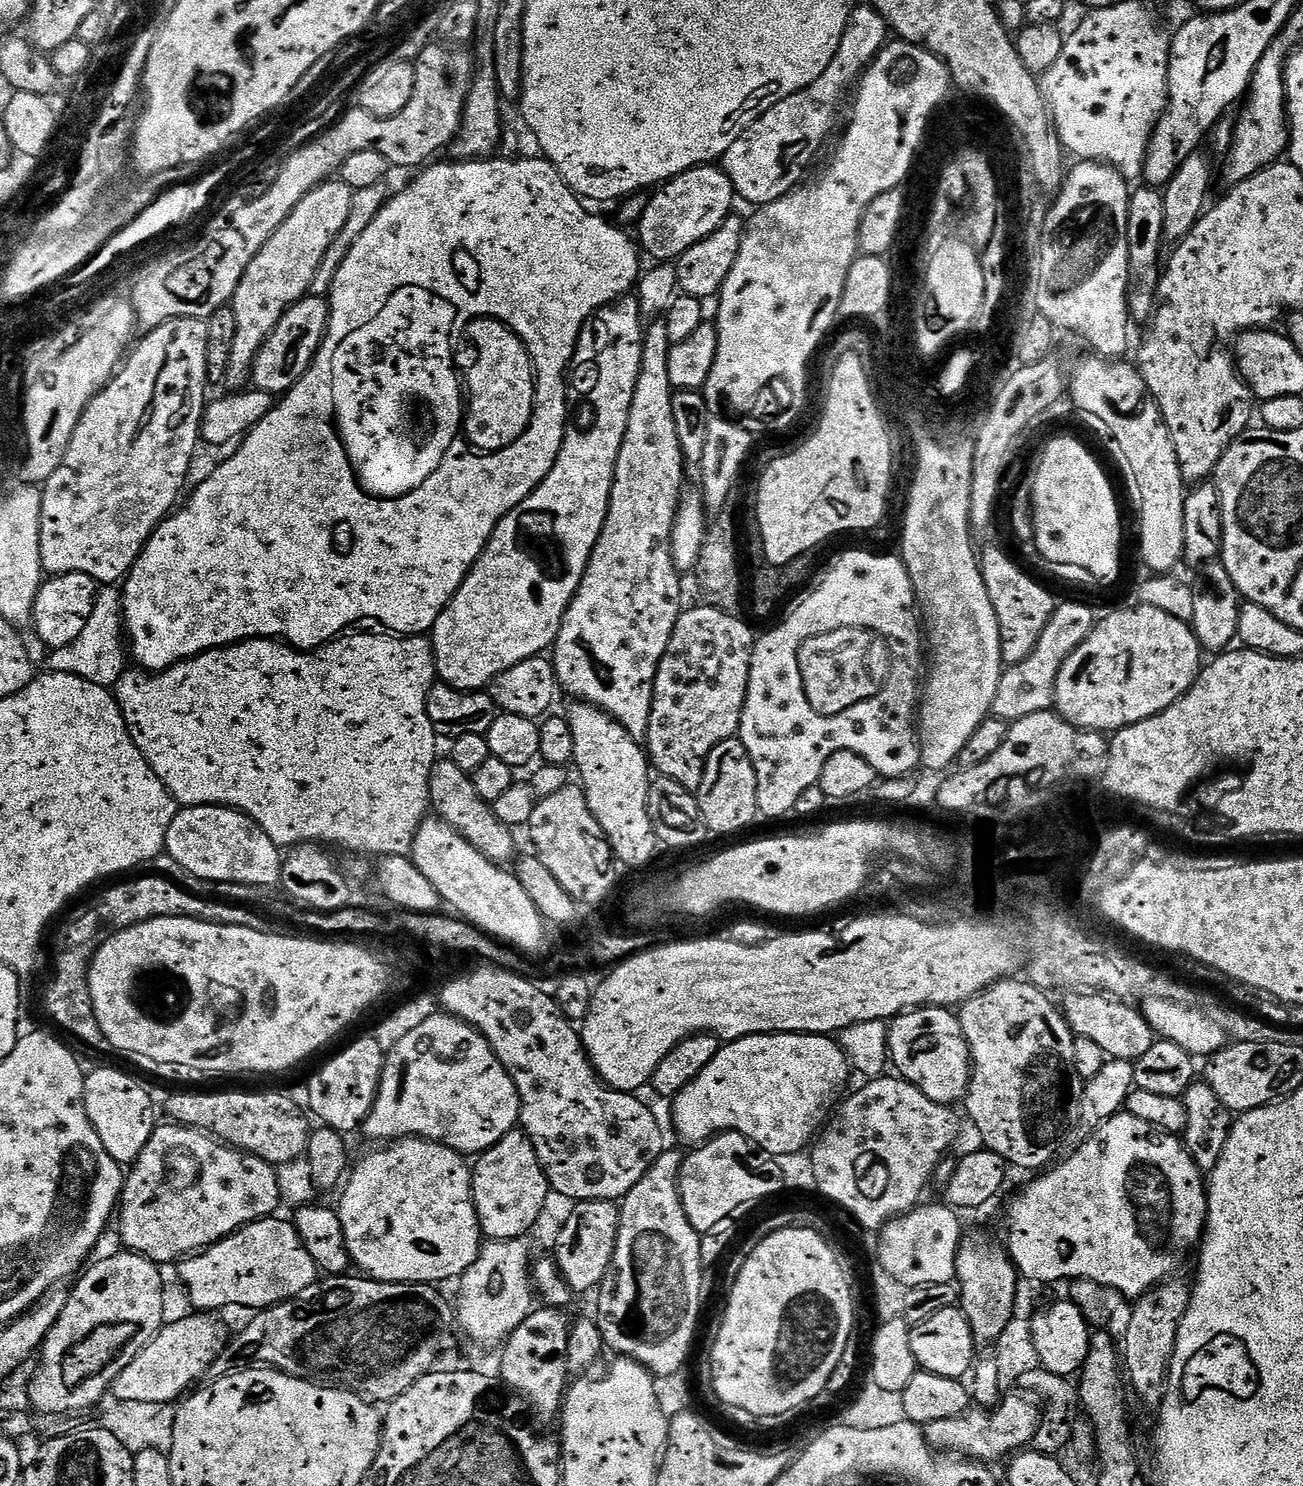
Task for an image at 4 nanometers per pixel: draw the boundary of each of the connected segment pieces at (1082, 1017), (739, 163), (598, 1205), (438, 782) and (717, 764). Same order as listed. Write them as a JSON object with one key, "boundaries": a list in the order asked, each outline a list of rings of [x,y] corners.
{"boundaries":[[[[1072,992],[1062,1004],[1062,1020],[1073,1028],[1073,1033],[1090,1038],[1102,1046],[1105,1057],[1114,1060],[1136,1061],[1154,1046],[1158,1039],[1156,1031],[1148,1025],[1141,1011],[1132,1009],[1131,1003],[1095,992]]],[[[857,3],[840,39],[840,49],[834,54],[830,66],[826,66],[826,70],[822,70],[810,86],[770,106],[770,110],[745,128],[734,146],[726,150],[722,167],[739,199],[741,196],[749,200],[752,206],[769,204],[791,192],[805,179],[804,171],[811,166],[816,151],[823,146],[836,120],[836,107],[844,96],[844,88],[857,81],[889,40],[890,25],[884,15],[871,3]]],[[[582,1200],[573,1208],[576,1209],[565,1218],[556,1236],[554,1259],[568,1287],[573,1293],[580,1294],[591,1288],[599,1289],[605,1283],[604,1275],[607,1272],[609,1275],[620,1229],[620,1210],[610,1200]]],[[[450,758],[439,759],[432,767],[430,776],[430,806],[433,813],[451,825],[460,836],[490,860],[504,856],[513,859],[515,833],[493,814],[489,801],[483,800],[474,788],[472,777],[454,764]]],[[[738,738],[718,742],[718,746],[710,750],[704,777],[695,798],[700,803],[702,818],[709,833],[732,836],[758,820],[758,782],[754,774],[754,762]]]]}

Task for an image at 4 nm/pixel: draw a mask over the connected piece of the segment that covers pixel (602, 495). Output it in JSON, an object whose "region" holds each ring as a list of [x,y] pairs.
{"region":[[[636,298],[616,300],[585,320],[570,365],[574,407],[564,432],[562,450],[558,450],[558,458],[543,482],[498,522],[476,565],[469,570],[468,577],[431,630],[437,677],[451,688],[463,692],[487,689],[492,679],[510,670],[510,666],[547,653],[555,645],[562,618],[576,597],[606,522],[618,450],[622,450],[622,438],[626,438],[630,406],[638,386],[645,331],[646,324],[641,320]]]}

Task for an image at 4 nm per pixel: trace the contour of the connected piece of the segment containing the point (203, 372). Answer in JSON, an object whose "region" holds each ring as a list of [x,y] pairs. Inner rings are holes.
{"region":[[[183,316],[177,320],[167,320],[164,324],[155,325],[144,341],[131,349],[130,355],[123,361],[122,367],[88,404],[78,426],[72,435],[70,446],[54,474],[44,481],[41,498],[41,566],[49,577],[84,572],[87,576],[96,576],[100,560],[108,560],[108,580],[120,582],[125,579],[131,567],[140,559],[141,550],[146,547],[148,539],[156,531],[157,524],[163,524],[170,513],[177,507],[176,499],[188,480],[188,471],[192,468],[192,459],[196,456],[196,444],[201,443],[200,420],[204,416],[204,387],[208,384],[208,328],[204,320],[195,320],[193,316]]]}

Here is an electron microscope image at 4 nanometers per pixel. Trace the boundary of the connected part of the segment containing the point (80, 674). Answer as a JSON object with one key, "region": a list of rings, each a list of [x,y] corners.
{"region":[[[106,585],[97,591],[94,610],[86,622],[85,629],[78,634],[74,643],[64,647],[51,649],[46,660],[45,669],[49,672],[74,674],[75,677],[94,685],[113,687],[120,680],[126,670],[124,652],[126,656],[126,640],[124,637],[122,592],[119,587]]]}

